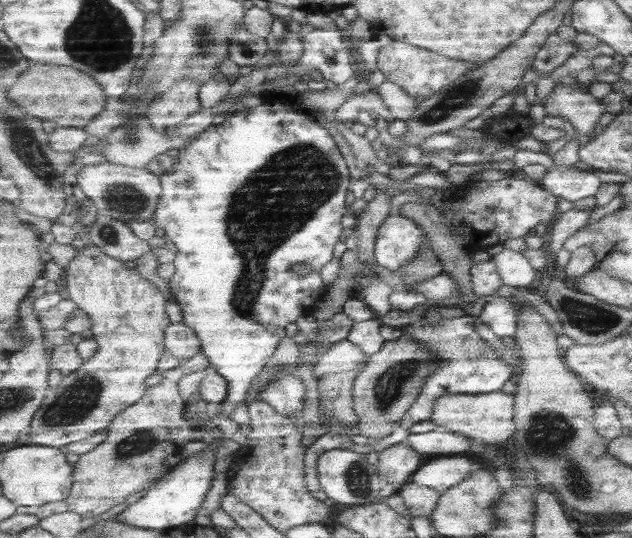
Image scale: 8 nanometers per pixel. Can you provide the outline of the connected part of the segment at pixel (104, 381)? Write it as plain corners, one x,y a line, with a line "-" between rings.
89,243
84,249
79,249
79,254
72,263
65,268
65,277
63,282
69,292
69,299
77,303
79,310
86,312
92,320
92,333
93,339
98,343
98,352
90,361
85,361
83,366
80,366
76,371
73,371
70,375
63,376
61,382
55,386
50,386
48,393
46,394
45,401
42,402
41,409
37,411
33,423
30,425
30,435
28,443
38,444
48,447
63,448
70,445
70,443
86,440
92,438
95,434
100,434
104,430
108,431
112,422
117,420
118,415
122,415
129,406
133,406
145,397
149,386
146,385
146,379
156,374
158,369
158,363
162,359
162,355
165,355
165,334
167,328
171,325
168,315
166,315
166,305
169,304
171,299
164,297
164,293
160,289
156,288
150,281
142,278
140,273
135,268
128,268
122,260
114,259
113,256
106,255
106,252
102,251
98,246
93,243

